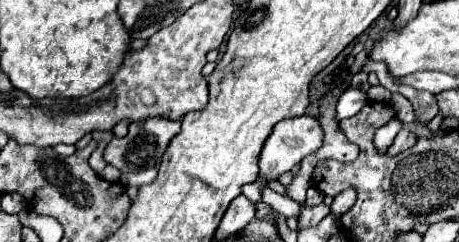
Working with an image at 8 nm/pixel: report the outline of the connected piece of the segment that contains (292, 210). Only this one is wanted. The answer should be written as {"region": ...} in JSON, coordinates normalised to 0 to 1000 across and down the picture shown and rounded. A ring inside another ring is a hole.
{"region":[[[577,777],[577,785],[573,785],[569,835],[586,843],[599,876],[608,876],[608,884],[621,893],[621,901],[634,901],[634,893],[651,901],[651,884],[656,884],[656,851],[651,851],[647,835],[638,835],[638,826],[625,818],[625,810],[612,810],[612,802],[595,793],[590,777]]]}

